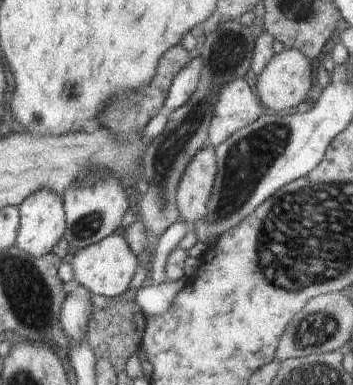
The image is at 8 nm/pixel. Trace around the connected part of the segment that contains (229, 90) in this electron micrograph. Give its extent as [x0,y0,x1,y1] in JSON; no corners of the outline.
[208,79,261,147]

